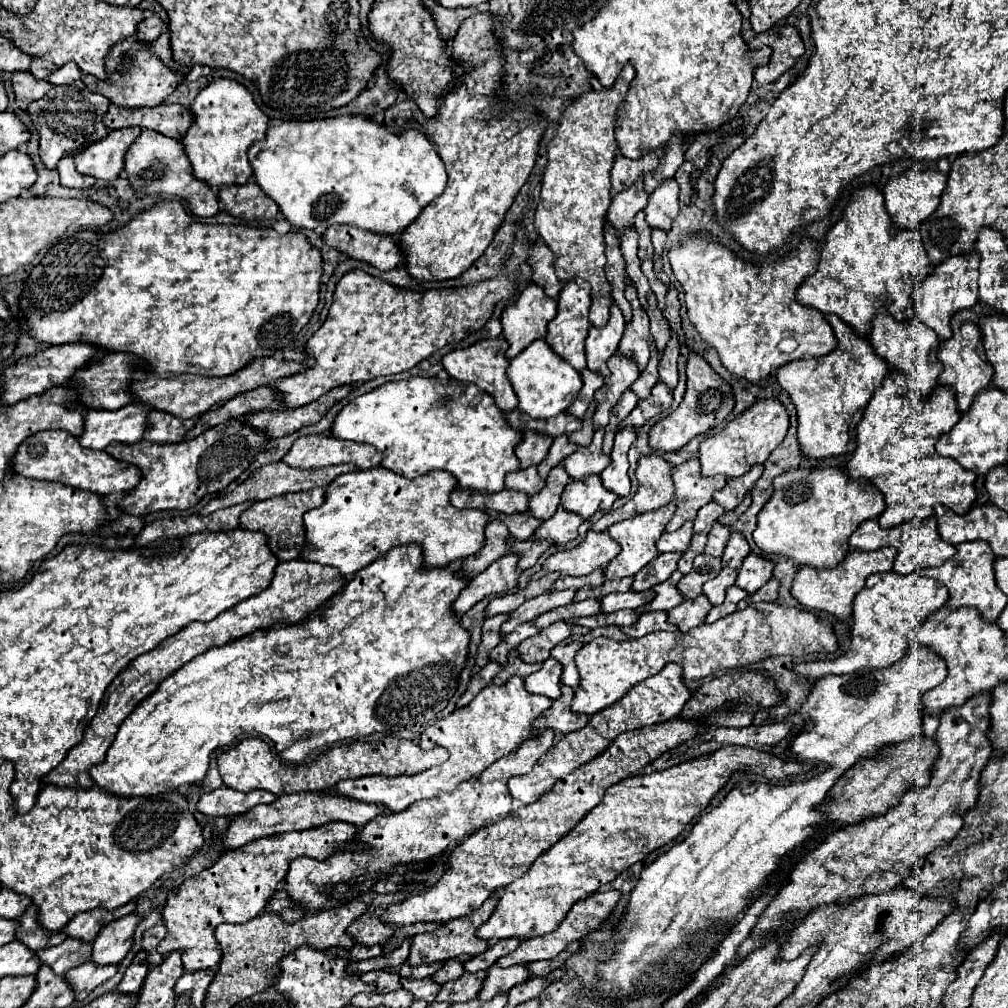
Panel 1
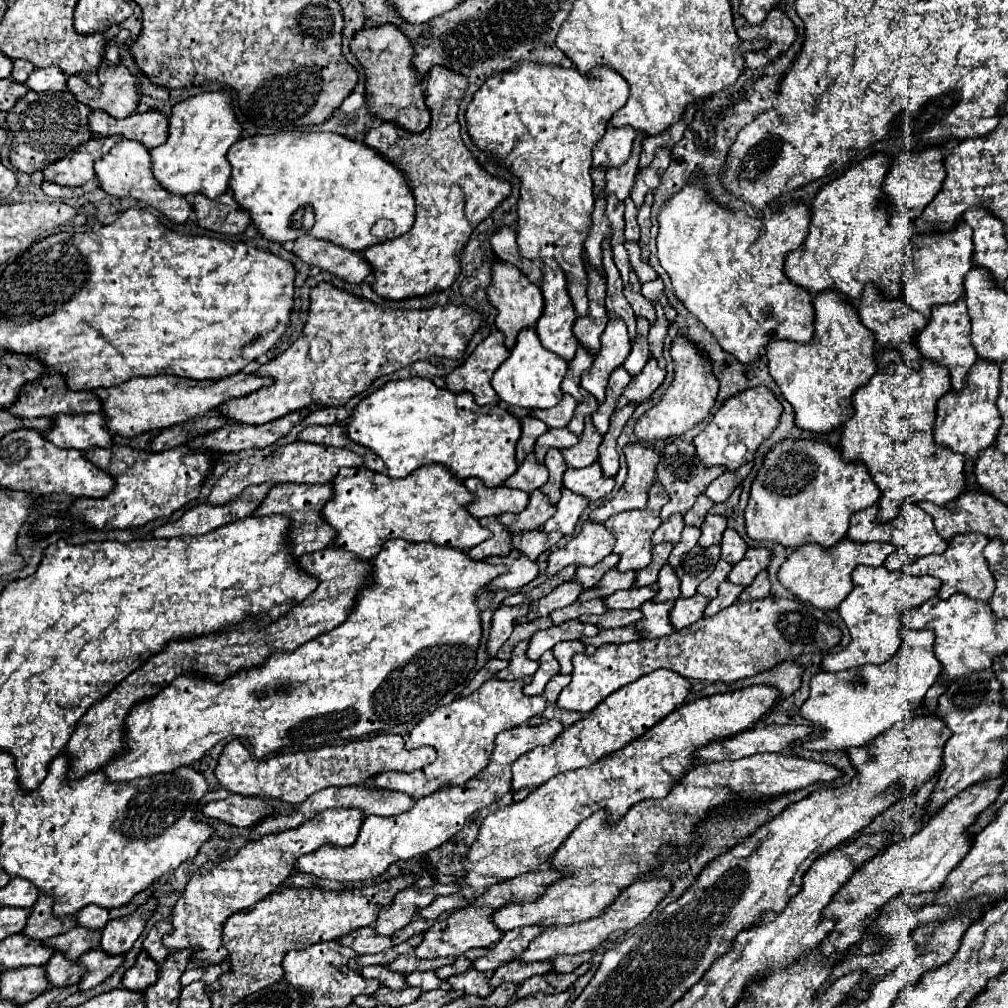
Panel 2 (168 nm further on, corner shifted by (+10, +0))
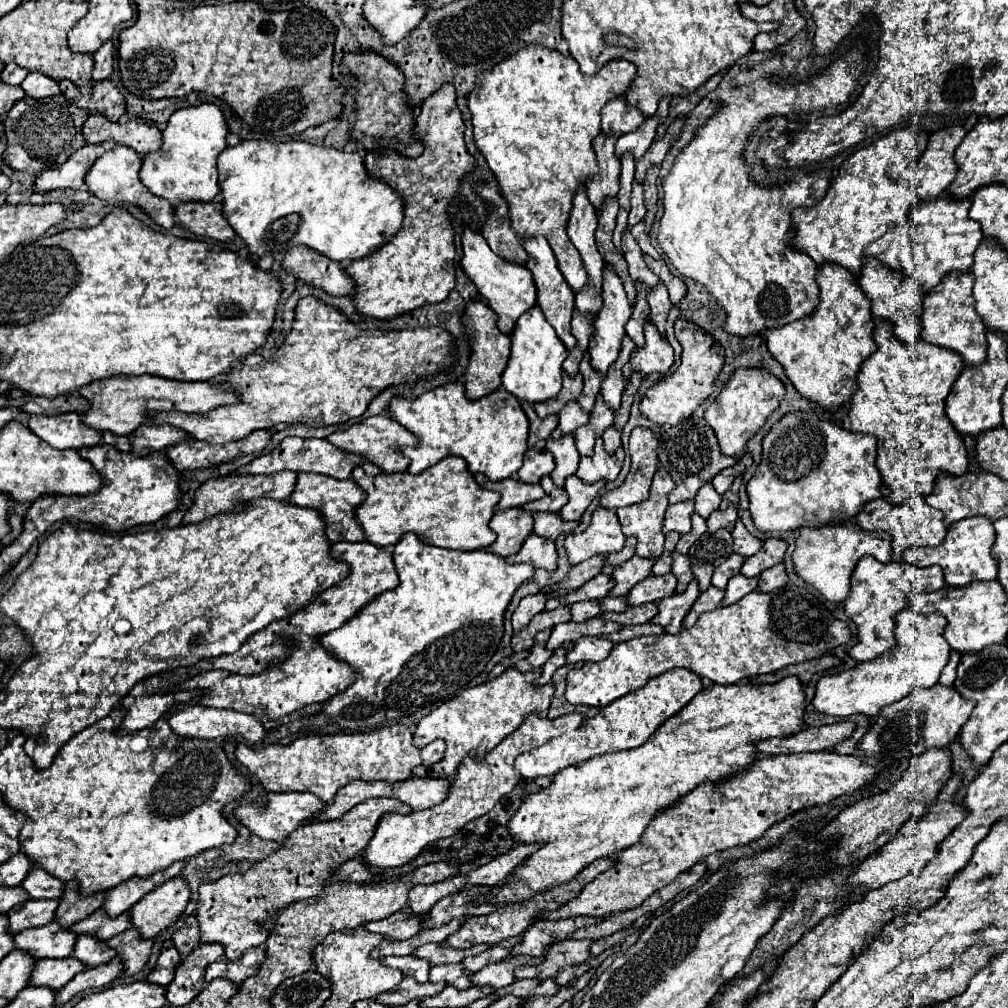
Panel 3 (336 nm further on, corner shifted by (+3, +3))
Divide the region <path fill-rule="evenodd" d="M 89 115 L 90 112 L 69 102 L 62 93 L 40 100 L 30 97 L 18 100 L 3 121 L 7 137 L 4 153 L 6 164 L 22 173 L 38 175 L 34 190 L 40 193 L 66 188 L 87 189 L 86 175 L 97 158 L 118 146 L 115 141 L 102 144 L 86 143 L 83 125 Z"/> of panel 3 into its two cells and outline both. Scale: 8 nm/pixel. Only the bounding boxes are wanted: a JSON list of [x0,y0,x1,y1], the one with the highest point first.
[[3,93,90,175],[34,141,117,193]]

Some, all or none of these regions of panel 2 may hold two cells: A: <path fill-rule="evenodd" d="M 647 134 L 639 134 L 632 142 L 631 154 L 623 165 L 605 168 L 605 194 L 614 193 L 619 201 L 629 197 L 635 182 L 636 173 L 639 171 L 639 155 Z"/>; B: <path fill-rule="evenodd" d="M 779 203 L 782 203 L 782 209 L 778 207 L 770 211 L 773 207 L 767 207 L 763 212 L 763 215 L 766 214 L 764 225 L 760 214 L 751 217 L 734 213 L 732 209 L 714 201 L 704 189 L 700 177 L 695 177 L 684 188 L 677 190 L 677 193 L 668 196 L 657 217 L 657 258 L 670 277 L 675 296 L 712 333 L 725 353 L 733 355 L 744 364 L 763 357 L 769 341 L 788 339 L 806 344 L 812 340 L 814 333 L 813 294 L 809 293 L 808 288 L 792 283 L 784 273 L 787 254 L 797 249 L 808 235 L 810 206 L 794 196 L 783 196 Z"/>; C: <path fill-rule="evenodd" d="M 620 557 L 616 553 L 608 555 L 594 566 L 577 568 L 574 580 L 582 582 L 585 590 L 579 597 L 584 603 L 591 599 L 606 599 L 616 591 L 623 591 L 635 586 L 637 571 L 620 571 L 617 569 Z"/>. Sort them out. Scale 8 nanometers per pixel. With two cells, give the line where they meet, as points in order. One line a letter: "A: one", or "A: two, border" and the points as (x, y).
A: one
B: one
C: two, border (616, 568), (613, 567), (594, 585), (585, 589)

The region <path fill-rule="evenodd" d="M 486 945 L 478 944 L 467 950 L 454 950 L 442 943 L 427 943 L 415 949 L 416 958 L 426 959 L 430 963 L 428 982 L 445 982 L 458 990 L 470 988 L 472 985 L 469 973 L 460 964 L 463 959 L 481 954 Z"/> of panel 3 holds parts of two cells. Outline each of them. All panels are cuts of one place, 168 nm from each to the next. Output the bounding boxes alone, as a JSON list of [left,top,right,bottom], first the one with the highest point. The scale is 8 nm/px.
[[415,943,486,967],[428,963,472,990]]

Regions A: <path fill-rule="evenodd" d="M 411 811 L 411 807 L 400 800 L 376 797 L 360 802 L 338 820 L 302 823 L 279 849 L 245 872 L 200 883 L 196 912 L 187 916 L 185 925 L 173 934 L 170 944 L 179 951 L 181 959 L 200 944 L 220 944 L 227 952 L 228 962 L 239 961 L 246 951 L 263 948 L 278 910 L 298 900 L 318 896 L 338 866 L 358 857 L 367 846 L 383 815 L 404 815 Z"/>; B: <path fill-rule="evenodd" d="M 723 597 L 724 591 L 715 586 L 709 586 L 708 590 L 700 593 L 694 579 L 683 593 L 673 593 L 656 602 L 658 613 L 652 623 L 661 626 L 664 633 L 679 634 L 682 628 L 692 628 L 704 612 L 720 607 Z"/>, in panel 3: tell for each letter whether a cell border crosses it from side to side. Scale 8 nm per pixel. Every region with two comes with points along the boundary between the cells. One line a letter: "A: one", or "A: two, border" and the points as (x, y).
A: two, border (195, 915), (198, 929), (200, 943)
B: two, border (700, 593), (681, 621), (682, 627)

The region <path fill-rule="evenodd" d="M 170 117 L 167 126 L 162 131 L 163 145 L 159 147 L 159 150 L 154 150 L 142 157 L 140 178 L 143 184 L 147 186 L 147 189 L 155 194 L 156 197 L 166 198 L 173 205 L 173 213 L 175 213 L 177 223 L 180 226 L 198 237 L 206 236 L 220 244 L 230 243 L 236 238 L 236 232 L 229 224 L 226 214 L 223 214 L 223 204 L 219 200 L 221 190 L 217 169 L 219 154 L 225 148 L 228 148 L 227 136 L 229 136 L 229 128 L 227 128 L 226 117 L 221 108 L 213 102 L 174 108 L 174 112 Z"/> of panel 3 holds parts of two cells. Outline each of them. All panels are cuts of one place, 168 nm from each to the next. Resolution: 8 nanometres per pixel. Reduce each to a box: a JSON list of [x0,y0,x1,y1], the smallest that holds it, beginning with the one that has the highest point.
[[140,102,229,206],[173,200,236,244]]

